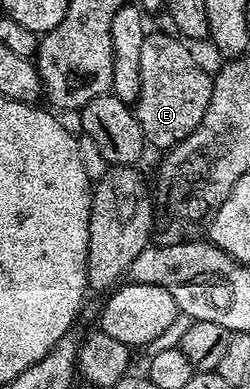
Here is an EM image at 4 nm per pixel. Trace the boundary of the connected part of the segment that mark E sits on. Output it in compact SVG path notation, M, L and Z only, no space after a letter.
M149 31L142 42L142 88L134 105L145 141L159 150L182 142L202 122L212 97L213 77L196 61L189 45L175 35Z

